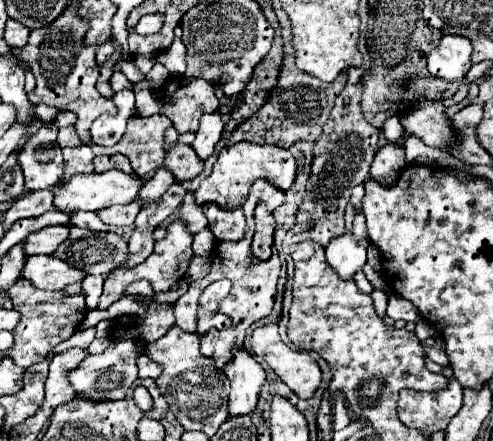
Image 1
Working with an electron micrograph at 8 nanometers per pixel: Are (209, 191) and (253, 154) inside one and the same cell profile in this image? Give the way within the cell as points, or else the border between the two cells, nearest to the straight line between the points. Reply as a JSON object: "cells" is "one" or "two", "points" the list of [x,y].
{"cells":"one","points":[[231,172]]}

